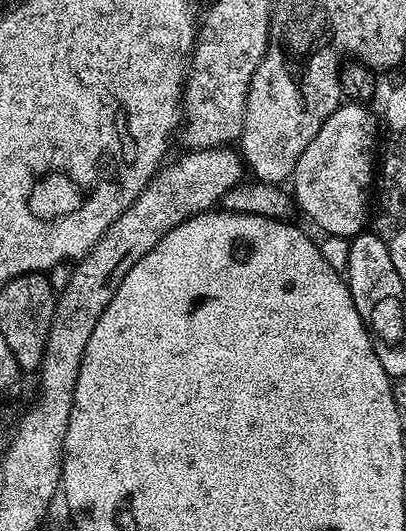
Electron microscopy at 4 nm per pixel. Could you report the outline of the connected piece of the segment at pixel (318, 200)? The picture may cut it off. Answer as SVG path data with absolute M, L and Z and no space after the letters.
M344 102L339 108L322 122L322 130L310 138L310 146L302 150L302 158L298 158L294 181L296 180L296 192L294 200L300 208L321 228L329 232L332 238L351 238L359 232L365 231L370 220L370 208L368 212L368 191L374 188L374 160L372 164L372 151L377 151L378 136L376 140L376 128L378 132L378 120L372 117L372 112L360 102Z

